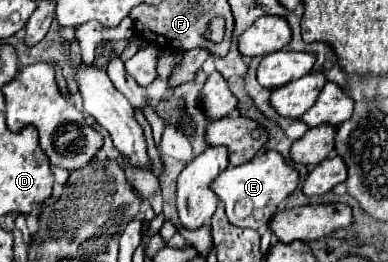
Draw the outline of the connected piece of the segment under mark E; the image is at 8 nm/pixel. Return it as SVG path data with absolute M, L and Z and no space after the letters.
M268 150L262 156L252 158L248 164L228 166L214 182L212 190L220 200L224 200L226 216L234 226L240 228L264 228L274 218L278 204L288 198L300 184L300 172L288 164L280 152Z

